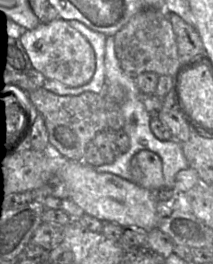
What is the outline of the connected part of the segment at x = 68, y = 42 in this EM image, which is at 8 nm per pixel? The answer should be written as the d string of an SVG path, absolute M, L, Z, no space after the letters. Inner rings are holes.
M57 18L40 23L33 29L24 29L23 37L28 45L33 68L44 74L46 80L57 80L69 87L80 87L89 83L95 73L95 51L77 29L68 21Z

